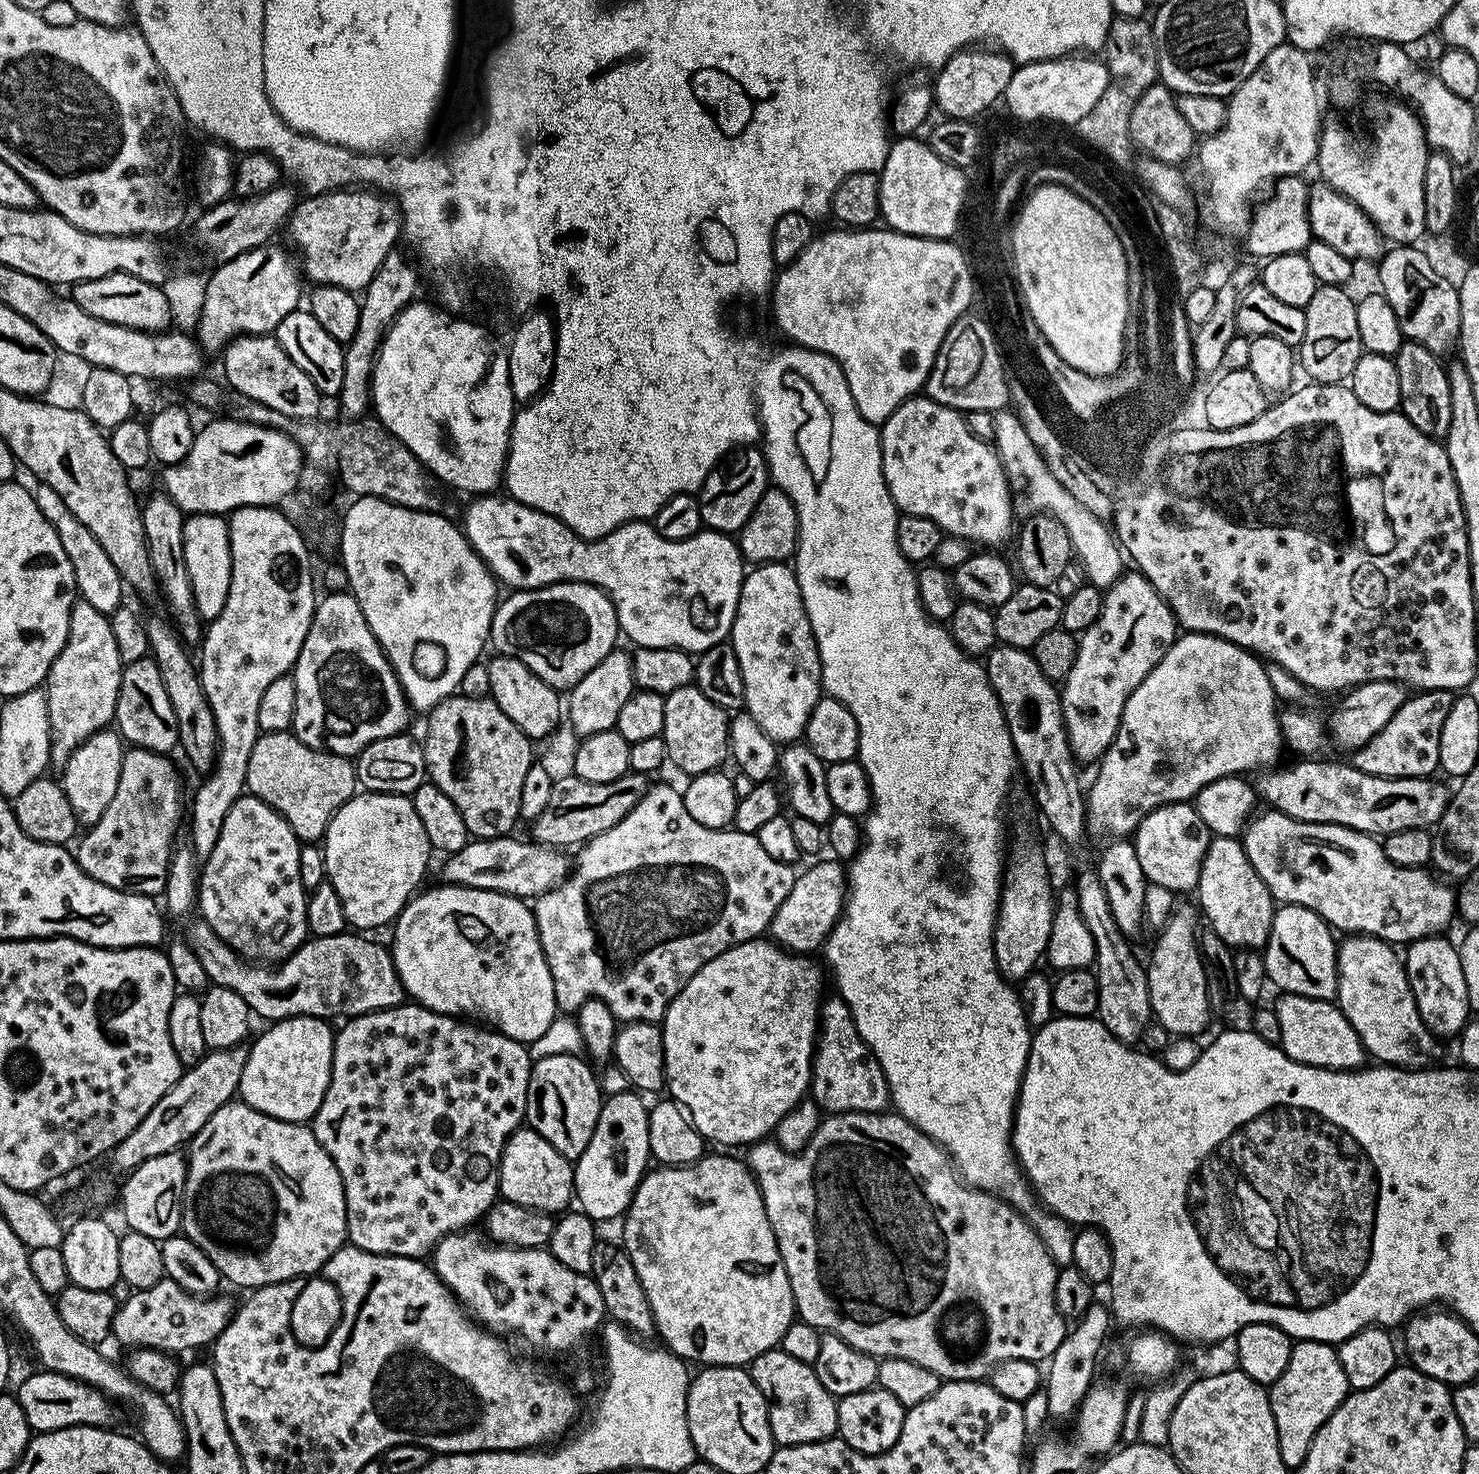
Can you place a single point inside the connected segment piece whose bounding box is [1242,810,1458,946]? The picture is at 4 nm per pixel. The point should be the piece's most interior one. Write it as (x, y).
(1343, 875)

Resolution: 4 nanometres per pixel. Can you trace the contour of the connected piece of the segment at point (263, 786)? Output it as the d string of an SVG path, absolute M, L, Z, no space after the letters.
M291 731L266 732L256 739L250 750L250 766L246 770L246 778L248 779L247 791L269 804L275 812L280 813L282 818L286 818L297 840L301 842L323 841L324 832L333 814L358 792L356 766L349 757L306 746Z

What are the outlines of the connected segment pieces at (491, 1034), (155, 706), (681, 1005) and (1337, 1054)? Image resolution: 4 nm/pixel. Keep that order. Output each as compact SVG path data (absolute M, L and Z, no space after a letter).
M404 1002L394 1008L383 1008L381 1012L367 1012L361 1016L353 1016L347 1021L348 1024L344 1029L335 1033L332 1041L332 1073L330 1074L330 1082L326 1094L322 1098L322 1106L318 1106L315 1116L310 1121L310 1127L313 1134L318 1138L318 1142L322 1142L322 1146L326 1150L326 1154L330 1154L330 1158L334 1162L334 1166L338 1166L338 1174L342 1178L342 1186L344 1187L344 1197L346 1198L346 1210L348 1211L348 1240L351 1247L361 1248L367 1252L374 1254L386 1254L387 1256L415 1256L424 1258L435 1249L436 1244L442 1238L446 1238L452 1232L463 1232L469 1226L487 1216L492 1205L497 1203L500 1196L500 1159L502 1158L502 1150L506 1146L506 1142L514 1135L526 1120L526 1094L528 1093L528 1083L530 1082L530 1074L534 1061L529 1056L529 1049L521 1044L519 1040L512 1040L509 1036L503 1036L501 1032L489 1030L484 1026L477 1026L472 1022L465 1022L463 1019L455 1016L444 1016L440 1012L431 1012L429 1008L421 1008L415 1002Z
M143 658L123 665L114 724L121 737L137 748L168 754L172 747L179 745L178 718L174 718L174 706L170 706L170 697L166 695L166 686L162 686L162 674L158 674L155 660Z
M757 938L754 940L747 940L741 944L736 944L730 950L726 950L722 954L718 954L718 958L714 958L710 962L706 962L702 966L702 970L698 970L698 974L694 974L694 978L690 978L690 982L686 982L686 986L677 994L677 996L668 1003L668 1009L662 1021L662 1042L664 1043L664 1083L666 1085L666 1092L671 1099L675 1100L681 1108L688 1114L688 1119L691 1120L692 1125L697 1128L700 1135L704 1137L705 1141L716 1144L744 1144L743 1146L751 1146L757 1142L763 1141L765 1138L771 1137L776 1131L778 1122L782 1122L782 1118L786 1113L799 1102L809 1095L810 1085L812 1083L812 1057L816 1050L816 1038L818 1029L820 1027L820 1005L822 1003L822 995L820 991L824 988L824 976L820 973L818 965L804 954L797 954L787 951L768 938Z
M1285 992L1281 1000L1274 1004L1281 1031L1279 1047L1299 1064L1309 1064L1315 1068L1333 1068L1339 1072L1361 1067L1365 1063L1364 1043L1358 1038L1354 1026L1340 1009L1339 1003L1330 1000L1315 1000Z

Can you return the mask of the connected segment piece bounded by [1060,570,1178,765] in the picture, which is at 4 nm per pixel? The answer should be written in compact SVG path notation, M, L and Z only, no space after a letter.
M1138 570L1125 571L1103 593L1098 618L1086 631L1079 633L1074 666L1068 677L1062 681L1060 692L1060 709L1064 729L1068 735L1068 749L1081 765L1095 765L1103 757L1118 734L1122 710L1130 694L1144 681L1146 674L1154 670L1154 666L1166 654L1166 650L1176 641L1177 635L1176 615Z

